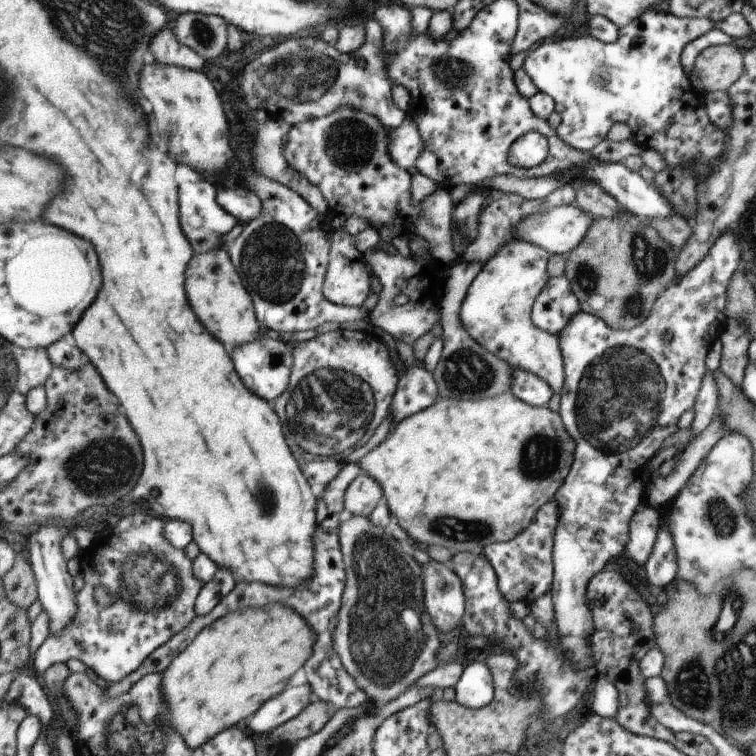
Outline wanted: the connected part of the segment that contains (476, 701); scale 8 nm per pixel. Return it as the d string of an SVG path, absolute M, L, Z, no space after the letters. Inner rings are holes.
M471 661L464 665L463 671L454 685L455 704L469 709L481 709L493 695L492 677L484 662Z

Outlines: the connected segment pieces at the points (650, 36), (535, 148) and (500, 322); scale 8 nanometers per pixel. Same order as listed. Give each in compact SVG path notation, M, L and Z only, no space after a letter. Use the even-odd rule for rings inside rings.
M649 9L625 27L619 27L615 43L600 42L586 33L575 38L545 42L527 53L521 69L539 93L554 101L555 111L561 119L554 132L564 146L591 154L592 149L606 139L606 133L613 123L625 122L631 130L633 142L660 152L665 160L665 167L693 169L696 182L701 180L703 183L704 178L715 171L716 164L724 159L724 152L728 148L727 134L708 120L703 97L691 87L691 82L680 66L679 56L686 44L712 29L739 40L752 34L749 26L740 12L731 13L727 18L713 23L703 18L677 17L669 12ZM641 128L649 128L645 132L645 140L635 138L636 132Z
M537 132L522 135L512 145L506 157L512 166L525 169L539 165L547 155L546 139Z
M509 240L483 264L481 271L475 274L476 278L471 282L461 302L458 318L461 327L476 344L507 362L511 369L525 369L535 374L551 386L553 393L559 393L564 387L563 358L560 353L559 338L537 329L531 320L532 306L540 298L547 283L545 262L547 262L547 252L544 249L528 244L527 241Z

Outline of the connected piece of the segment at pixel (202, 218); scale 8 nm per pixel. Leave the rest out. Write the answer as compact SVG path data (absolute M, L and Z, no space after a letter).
M200 180L198 182L183 182L179 184L179 196L181 196L181 224L185 228L185 234L189 240L193 240L193 248L197 248L197 254L207 253L221 248L224 237L229 235L239 223L235 216L227 213L217 203L217 190L211 182Z

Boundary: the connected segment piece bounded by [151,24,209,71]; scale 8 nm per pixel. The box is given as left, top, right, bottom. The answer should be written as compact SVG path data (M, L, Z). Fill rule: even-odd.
M172 24L153 40L151 48L161 64L177 64L180 68L193 71L202 71L209 65L198 53L177 41Z

